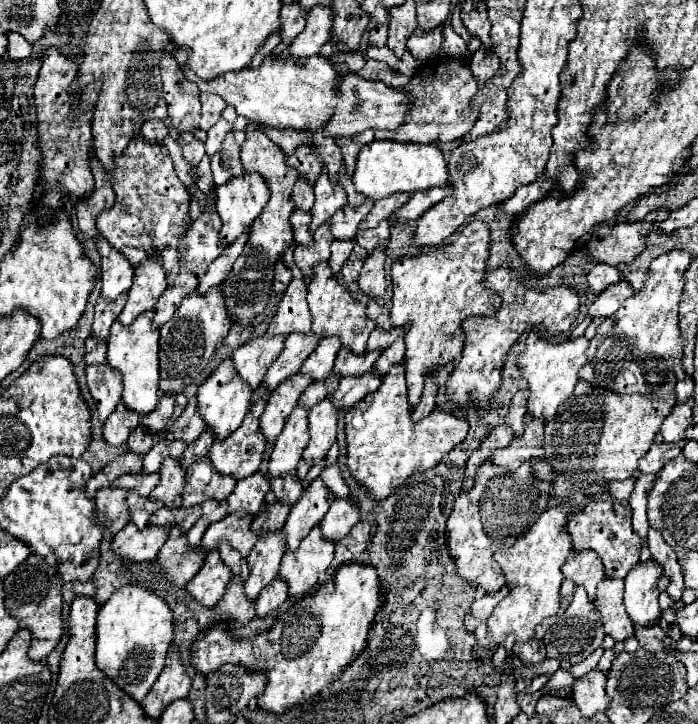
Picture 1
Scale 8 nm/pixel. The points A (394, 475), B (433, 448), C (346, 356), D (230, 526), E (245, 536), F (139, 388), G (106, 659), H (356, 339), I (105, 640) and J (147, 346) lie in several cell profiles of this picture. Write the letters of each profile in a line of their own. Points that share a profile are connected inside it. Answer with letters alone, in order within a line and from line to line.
A B
C
D E
F J
G I
H

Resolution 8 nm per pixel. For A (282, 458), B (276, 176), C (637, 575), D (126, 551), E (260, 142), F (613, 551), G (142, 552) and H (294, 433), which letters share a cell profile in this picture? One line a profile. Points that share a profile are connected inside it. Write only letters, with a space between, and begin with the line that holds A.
A H
B E
C
D G
F

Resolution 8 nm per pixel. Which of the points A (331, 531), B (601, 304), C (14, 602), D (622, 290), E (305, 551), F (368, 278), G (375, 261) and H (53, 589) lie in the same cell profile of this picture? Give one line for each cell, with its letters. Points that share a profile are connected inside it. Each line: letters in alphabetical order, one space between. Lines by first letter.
A
B D
C H
E
F G

